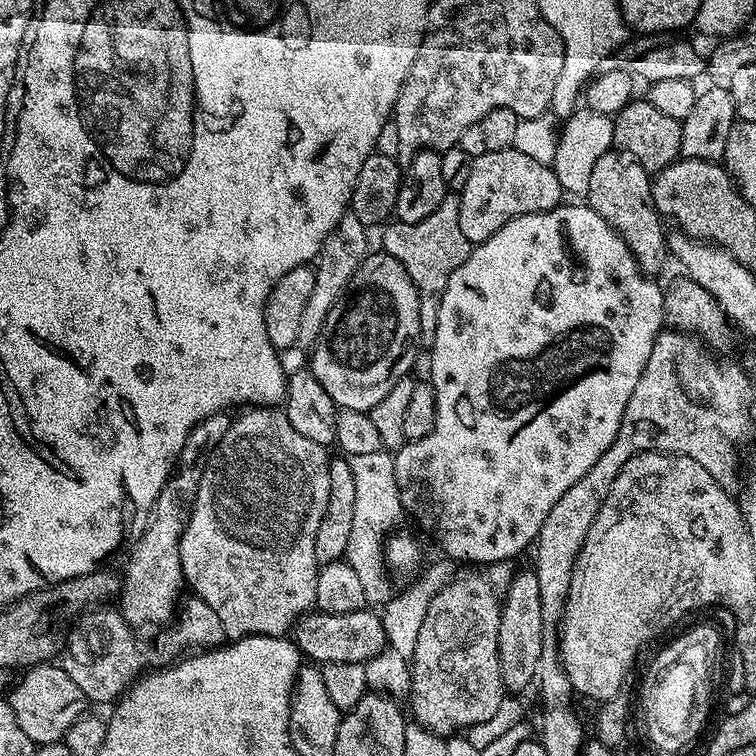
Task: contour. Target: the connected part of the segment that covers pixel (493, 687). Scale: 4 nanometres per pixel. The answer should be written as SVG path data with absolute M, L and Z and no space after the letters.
M453 575L448 583L438 590L436 597L429 603L426 610L425 621L422 622L421 629L418 633L418 642L414 646L414 654L410 659L412 666L412 694L410 703L412 703L411 719L424 727L433 735L448 738L461 730L467 730L475 724L486 722L488 718L493 717L498 711L498 704L502 702L506 695L506 689L502 678L500 677L500 667L498 666L498 626L500 625L500 605L497 593L494 591L492 584L489 583L483 575L480 576L456 576Z

